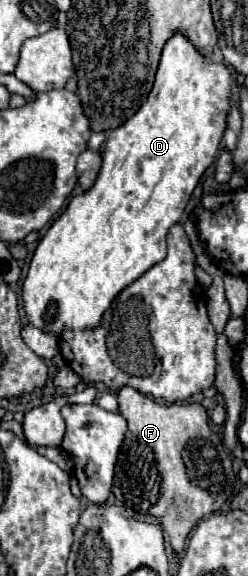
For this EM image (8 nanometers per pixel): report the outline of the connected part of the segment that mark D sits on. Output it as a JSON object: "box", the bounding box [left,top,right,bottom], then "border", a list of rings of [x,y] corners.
{"box":[22,34,232,336],"border":[[[174,34],[166,42],[148,100],[126,124],[116,128],[106,142],[98,180],[90,190],[70,200],[32,256],[28,276],[22,284],[22,300],[26,318],[34,328],[60,336],[64,328],[88,330],[98,326],[110,302],[130,286],[134,278],[140,278],[150,266],[166,258],[168,230],[180,220],[200,176],[218,156],[226,116],[230,112],[230,90],[232,80],[224,64],[200,56],[194,44],[182,34]]]}

